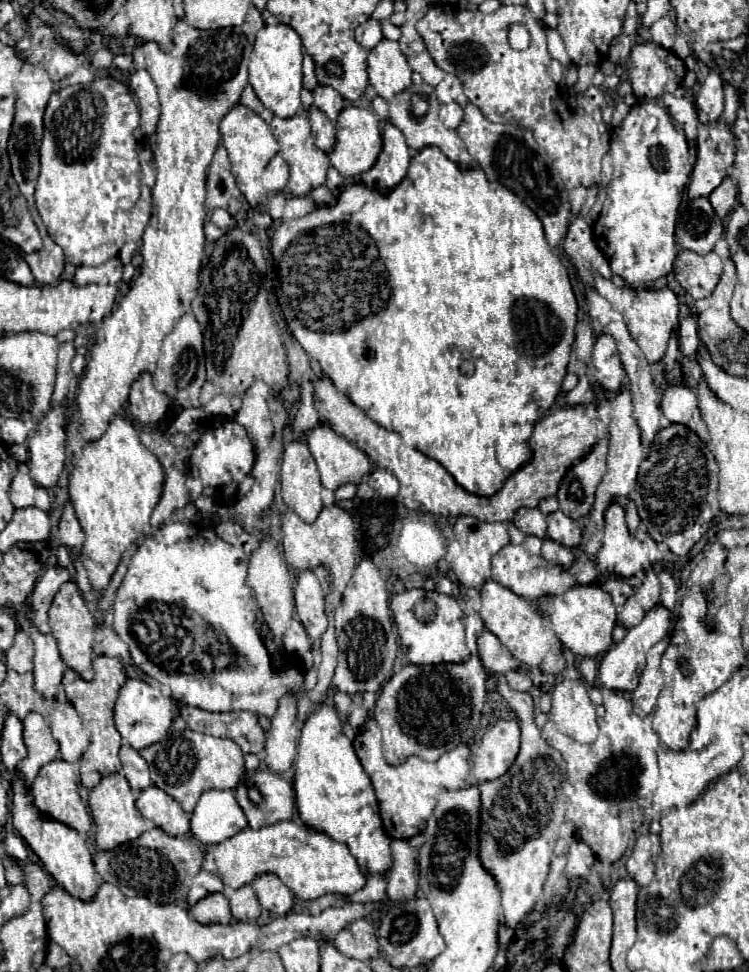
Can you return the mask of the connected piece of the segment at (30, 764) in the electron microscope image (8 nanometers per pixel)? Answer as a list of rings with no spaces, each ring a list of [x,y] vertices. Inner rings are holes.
[[[28,714],[24,718],[24,744],[28,752],[26,758],[18,762],[18,774],[30,784],[44,764],[60,758],[60,746],[52,738],[46,718],[40,714]]]

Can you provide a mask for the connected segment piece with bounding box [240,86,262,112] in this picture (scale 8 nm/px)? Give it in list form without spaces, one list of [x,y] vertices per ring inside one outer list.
[[[246,86],[246,88],[244,88],[242,98],[240,98],[240,104],[242,104],[242,106],[246,106],[246,108],[250,108],[250,110],[254,110],[254,112],[260,112],[260,110],[262,110],[262,104],[258,102],[258,98],[254,96],[254,92],[252,92],[252,88],[250,88],[250,86]]]

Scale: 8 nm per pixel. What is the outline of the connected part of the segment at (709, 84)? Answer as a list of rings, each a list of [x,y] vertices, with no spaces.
[[[710,72],[700,86],[696,104],[700,110],[704,110],[710,118],[710,122],[722,120],[722,110],[724,110],[724,82],[716,72]]]

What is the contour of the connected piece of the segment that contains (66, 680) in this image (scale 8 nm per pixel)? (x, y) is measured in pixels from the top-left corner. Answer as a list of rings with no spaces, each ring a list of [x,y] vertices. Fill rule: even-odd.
[[[96,656],[94,658],[94,670],[96,670],[96,676],[90,682],[82,680],[74,670],[66,670],[66,674],[62,678],[62,688],[64,688],[66,700],[78,710],[78,714],[82,718],[82,724],[90,732],[90,744],[82,752],[82,758],[76,762],[78,764],[78,772],[80,772],[80,784],[84,788],[94,788],[104,776],[122,770],[122,762],[118,758],[120,734],[114,728],[112,710],[114,710],[114,704],[116,704],[116,698],[118,698],[120,688],[126,682],[124,666],[116,658]]]

